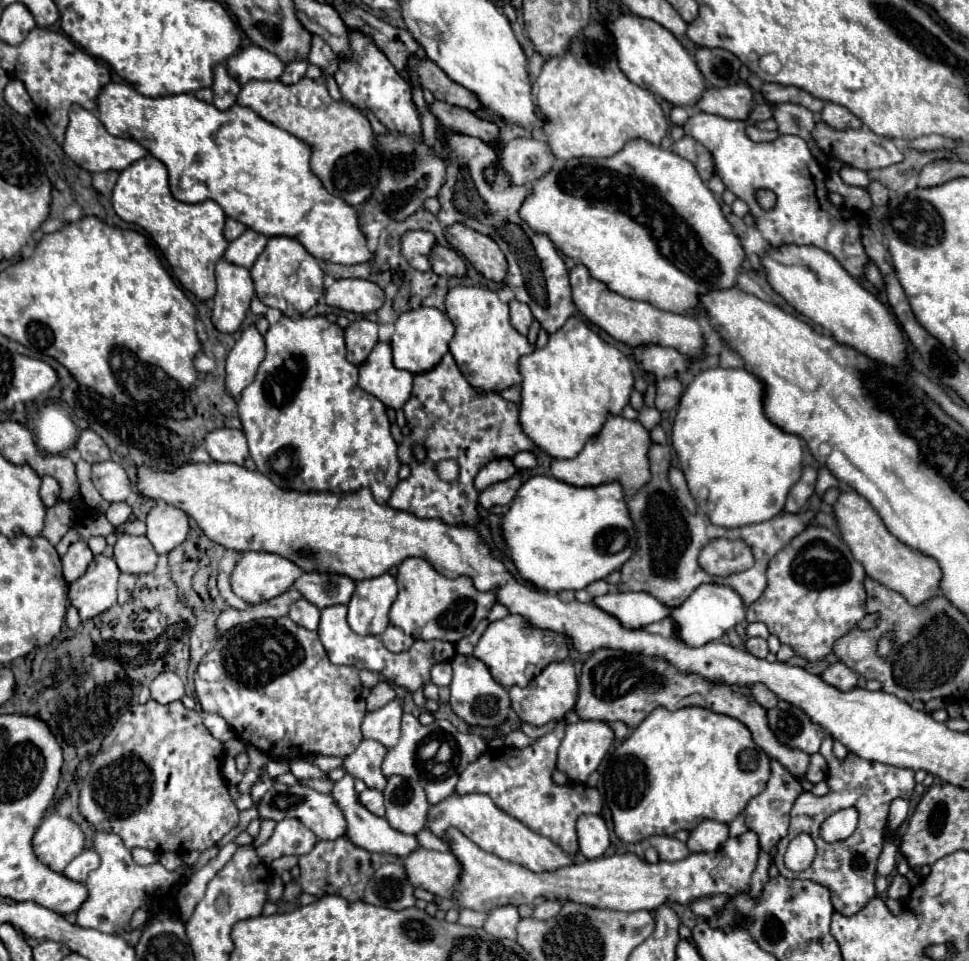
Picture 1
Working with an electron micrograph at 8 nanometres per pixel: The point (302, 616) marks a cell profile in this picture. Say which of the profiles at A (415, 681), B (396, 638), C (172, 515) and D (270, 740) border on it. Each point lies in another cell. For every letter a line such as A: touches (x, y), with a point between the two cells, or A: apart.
A: touches (319, 620)
B: apart
C: apart
D: touches (300, 625)

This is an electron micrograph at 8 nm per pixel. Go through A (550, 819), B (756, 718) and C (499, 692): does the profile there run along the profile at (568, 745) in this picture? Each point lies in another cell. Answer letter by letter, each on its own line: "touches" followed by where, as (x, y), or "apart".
A: touches (559, 746)
B: touches (594, 719)
C: apart

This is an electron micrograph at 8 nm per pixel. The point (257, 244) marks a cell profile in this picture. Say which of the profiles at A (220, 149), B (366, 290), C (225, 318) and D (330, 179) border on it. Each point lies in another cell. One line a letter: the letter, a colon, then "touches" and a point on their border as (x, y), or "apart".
A: touches (258, 232)
B: apart
C: touches (236, 263)
D: apart

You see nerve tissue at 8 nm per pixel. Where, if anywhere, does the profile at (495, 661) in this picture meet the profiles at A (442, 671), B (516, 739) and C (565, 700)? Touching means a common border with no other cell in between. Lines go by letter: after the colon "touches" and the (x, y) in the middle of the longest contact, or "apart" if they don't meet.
A: apart
B: apart
C: touches (538, 671)

